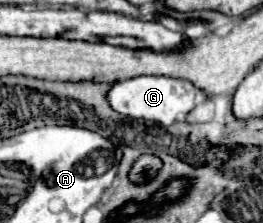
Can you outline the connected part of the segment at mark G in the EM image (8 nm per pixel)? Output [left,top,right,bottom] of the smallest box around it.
[106,77,198,125]

